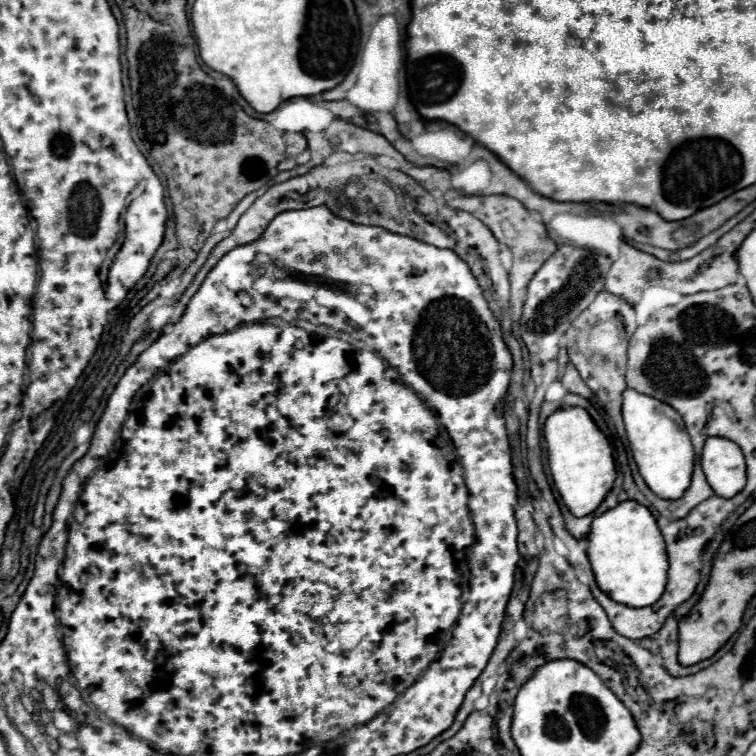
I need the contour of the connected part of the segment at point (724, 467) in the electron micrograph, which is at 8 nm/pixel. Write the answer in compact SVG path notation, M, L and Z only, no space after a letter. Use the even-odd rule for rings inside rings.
M707 438L701 468L715 494L731 498L745 486L745 460L741 448L727 438Z

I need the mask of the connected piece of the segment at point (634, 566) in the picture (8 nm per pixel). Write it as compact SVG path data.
M635 500L619 502L615 508L597 516L587 536L587 556L599 588L619 604L643 608L657 602L667 582L665 542L653 514Z

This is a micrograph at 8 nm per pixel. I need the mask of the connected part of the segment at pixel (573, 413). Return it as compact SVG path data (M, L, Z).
M565 406L555 410L543 426L543 436L549 452L549 472L561 500L573 516L587 516L597 510L605 494L615 482L615 462L607 438L591 420L585 408Z

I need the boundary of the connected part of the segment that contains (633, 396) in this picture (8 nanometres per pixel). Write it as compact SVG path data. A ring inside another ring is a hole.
M627 388L623 392L623 422L635 464L647 486L665 500L677 500L679 496L683 496L683 492L691 484L695 452L687 436L683 418L675 412L675 408L663 404L661 400L655 400L653 396Z

